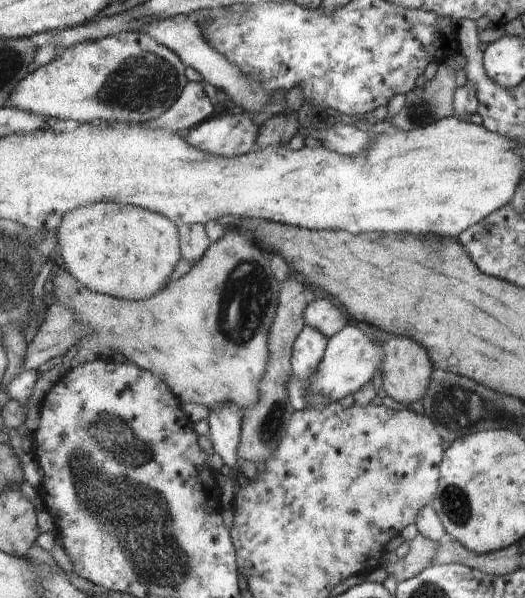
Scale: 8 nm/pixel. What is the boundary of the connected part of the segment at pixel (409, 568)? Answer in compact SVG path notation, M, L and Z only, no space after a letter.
M421 534L409 542L409 553L403 559L392 563L387 557L382 558L382 568L387 569L388 577L392 575L398 582L416 576L421 570L435 564L434 559L441 545L441 542L427 539Z

